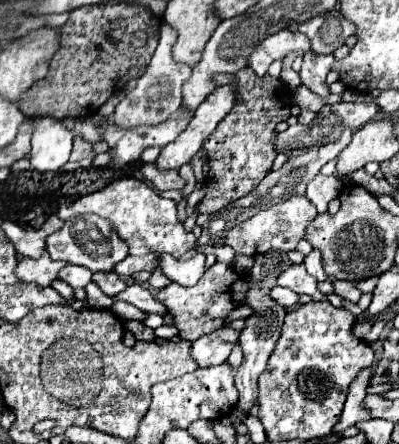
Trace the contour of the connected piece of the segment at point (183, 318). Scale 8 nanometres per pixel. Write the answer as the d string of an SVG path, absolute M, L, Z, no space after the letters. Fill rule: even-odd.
M215 262L211 268L207 268L207 272L201 276L201 280L193 288L185 288L181 284L171 282L163 290L159 290L155 298L171 314L173 326L179 330L179 338L193 342L205 334L211 334L211 332L223 328L229 312L233 308L245 304L247 290L249 290L249 282L245 276L241 278L241 274L237 274L229 264ZM241 280L243 280L243 284L241 284Z

